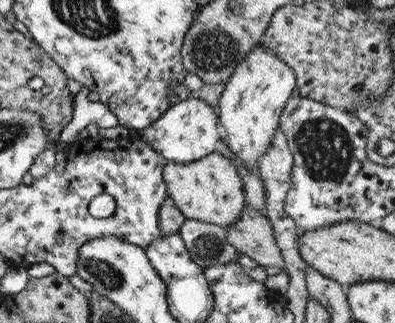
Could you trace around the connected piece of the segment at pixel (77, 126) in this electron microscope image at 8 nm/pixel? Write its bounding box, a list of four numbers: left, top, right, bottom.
[59,88,119,142]

